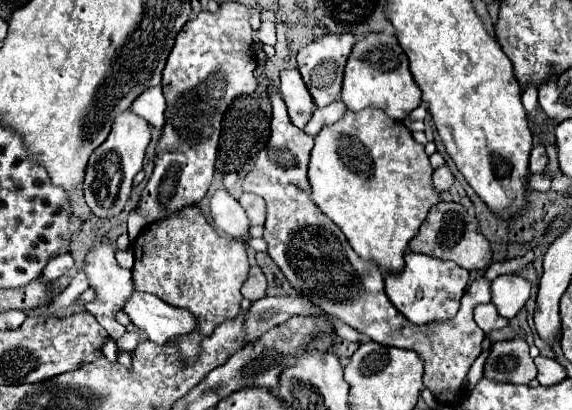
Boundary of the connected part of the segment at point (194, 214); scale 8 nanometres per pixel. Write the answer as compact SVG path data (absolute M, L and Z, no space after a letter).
M196 205L184 208L180 214L166 220L150 224L134 242L132 272L136 288L158 296L170 306L186 308L194 312L198 320L202 320L202 332L186 336L186 340L170 340L178 344L186 362L194 362L202 336L208 336L218 324L240 314L240 288L250 268L246 258L246 240L218 236Z

